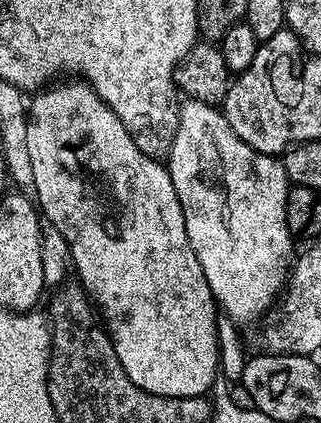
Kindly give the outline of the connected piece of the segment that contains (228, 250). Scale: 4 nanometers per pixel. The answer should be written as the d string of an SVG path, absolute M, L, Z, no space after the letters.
M188 99L180 106L178 131L166 158L166 168L182 203L190 247L194 255L198 255L202 275L206 275L206 283L210 283L212 298L223 316L229 317L237 326L244 327L258 320L271 307L276 292L284 285L284 256L292 249L293 230L288 216L290 182L283 164L275 156L256 153L234 135L217 106Z

